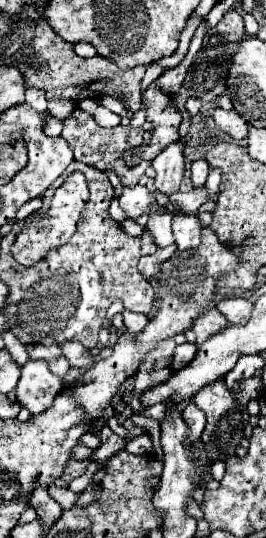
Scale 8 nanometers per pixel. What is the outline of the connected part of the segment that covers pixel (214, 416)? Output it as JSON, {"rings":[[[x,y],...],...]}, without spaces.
{"rings":[[[216,380],[216,384],[208,384],[208,388],[200,388],[200,392],[196,392],[196,396],[192,398],[194,404],[204,410],[208,422],[206,428],[200,436],[200,442],[204,444],[204,450],[208,454],[210,464],[222,460],[226,462],[228,456],[234,456],[236,446],[240,446],[240,440],[244,438],[244,428],[248,426],[248,410],[246,408],[234,408],[234,394],[228,392],[224,380]]]}

